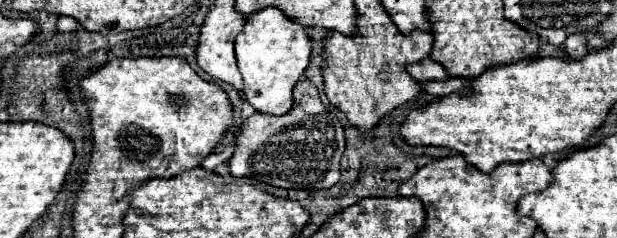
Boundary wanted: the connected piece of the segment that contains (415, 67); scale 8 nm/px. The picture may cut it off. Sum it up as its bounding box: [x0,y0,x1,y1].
[408,58,450,82]

